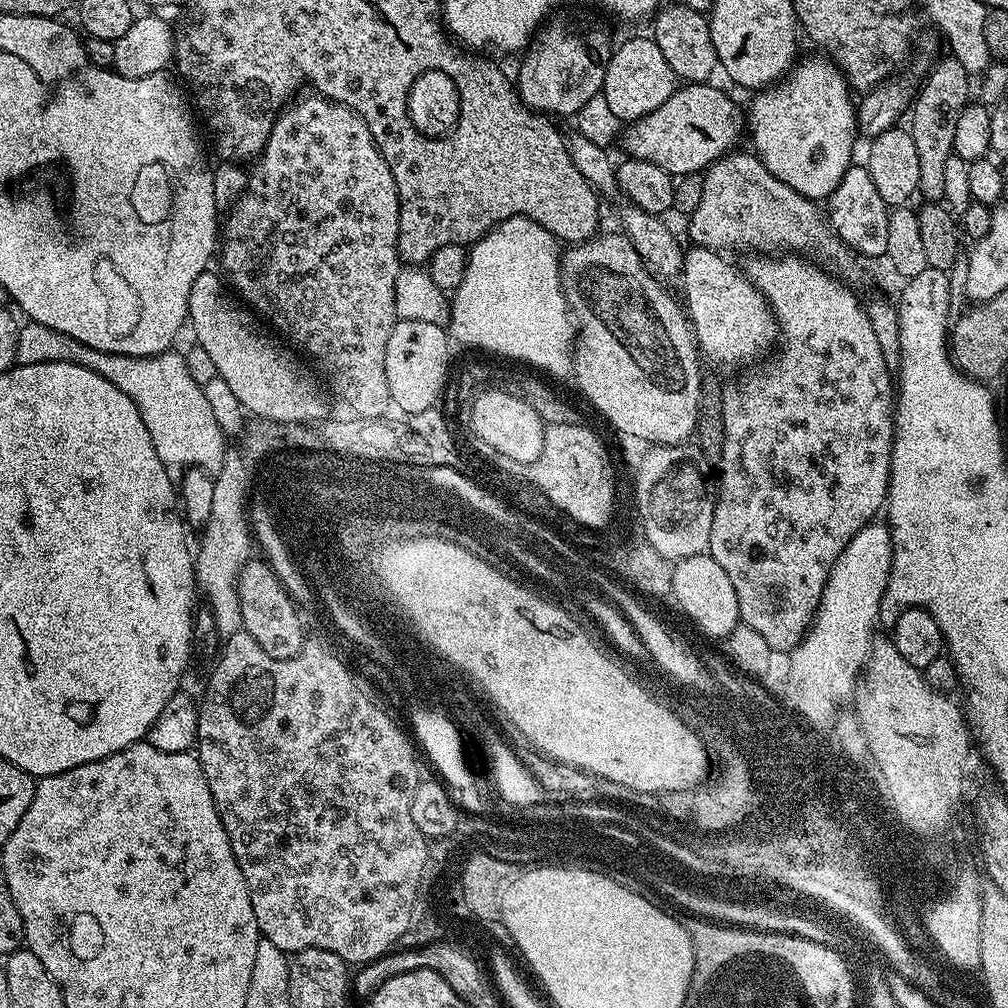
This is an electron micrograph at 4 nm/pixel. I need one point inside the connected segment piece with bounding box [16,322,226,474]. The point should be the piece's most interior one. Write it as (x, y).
(183, 428)

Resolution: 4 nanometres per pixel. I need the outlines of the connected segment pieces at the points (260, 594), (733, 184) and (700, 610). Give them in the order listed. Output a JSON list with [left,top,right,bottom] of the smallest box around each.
[[236,559,306,660],[688,150,842,258],[671,555,741,638]]

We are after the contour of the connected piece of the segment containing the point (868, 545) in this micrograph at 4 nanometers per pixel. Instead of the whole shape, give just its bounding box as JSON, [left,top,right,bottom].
[784,522,892,720]

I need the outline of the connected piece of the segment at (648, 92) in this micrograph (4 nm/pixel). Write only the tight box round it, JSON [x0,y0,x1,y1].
[602,36,678,122]

